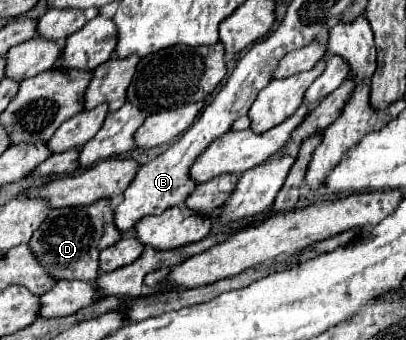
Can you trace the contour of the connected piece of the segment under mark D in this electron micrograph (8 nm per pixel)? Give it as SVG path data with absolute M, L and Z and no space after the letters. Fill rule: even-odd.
M96 201L92 205L80 207L62 207L54 209L46 223L30 239L30 247L46 271L54 279L82 279L94 281L100 271L98 255L102 249L118 243L124 237L122 231L114 227L114 209L110 201Z

